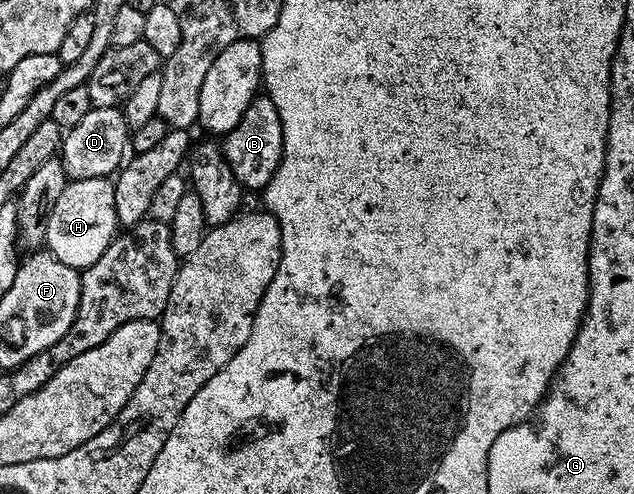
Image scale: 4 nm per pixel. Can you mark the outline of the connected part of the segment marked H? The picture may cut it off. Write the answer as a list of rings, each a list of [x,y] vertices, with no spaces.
[[[90,177],[89,179],[73,179],[62,189],[58,201],[54,201],[54,209],[46,225],[44,242],[46,249],[62,265],[70,265],[83,269],[94,265],[102,253],[112,244],[118,234],[116,209],[114,207],[115,182],[111,178]]]

